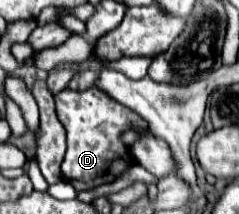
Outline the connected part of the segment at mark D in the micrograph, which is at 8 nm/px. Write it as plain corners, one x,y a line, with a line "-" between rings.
87,88
83,92
61,90
55,94
55,108
59,122
67,130
67,154
61,164
63,178
75,188
93,188
103,182
113,182
131,164
127,146
119,140
119,134
131,130
133,126
145,128
147,124
131,112
127,106
115,102
105,92
97,88

